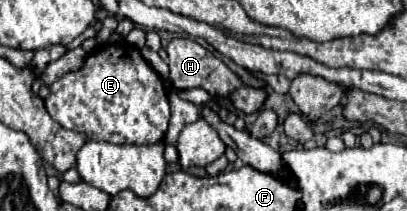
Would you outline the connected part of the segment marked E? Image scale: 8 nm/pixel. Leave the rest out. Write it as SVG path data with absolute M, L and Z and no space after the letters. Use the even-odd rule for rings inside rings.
M126 40L106 42L88 54L80 70L68 72L50 84L50 94L44 102L48 114L66 130L76 130L86 134L90 140L112 144L156 144L164 138L170 120L170 104L162 76L142 58L140 50L130 46Z

